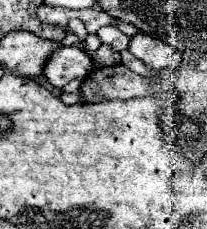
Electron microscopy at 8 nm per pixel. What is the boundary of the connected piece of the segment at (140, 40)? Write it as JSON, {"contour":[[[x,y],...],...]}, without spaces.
{"contour":[[[137,34],[129,42],[129,52],[141,60],[145,66],[155,70],[167,70],[167,68],[179,68],[181,64],[181,52],[163,40],[151,38],[147,34]]]}

